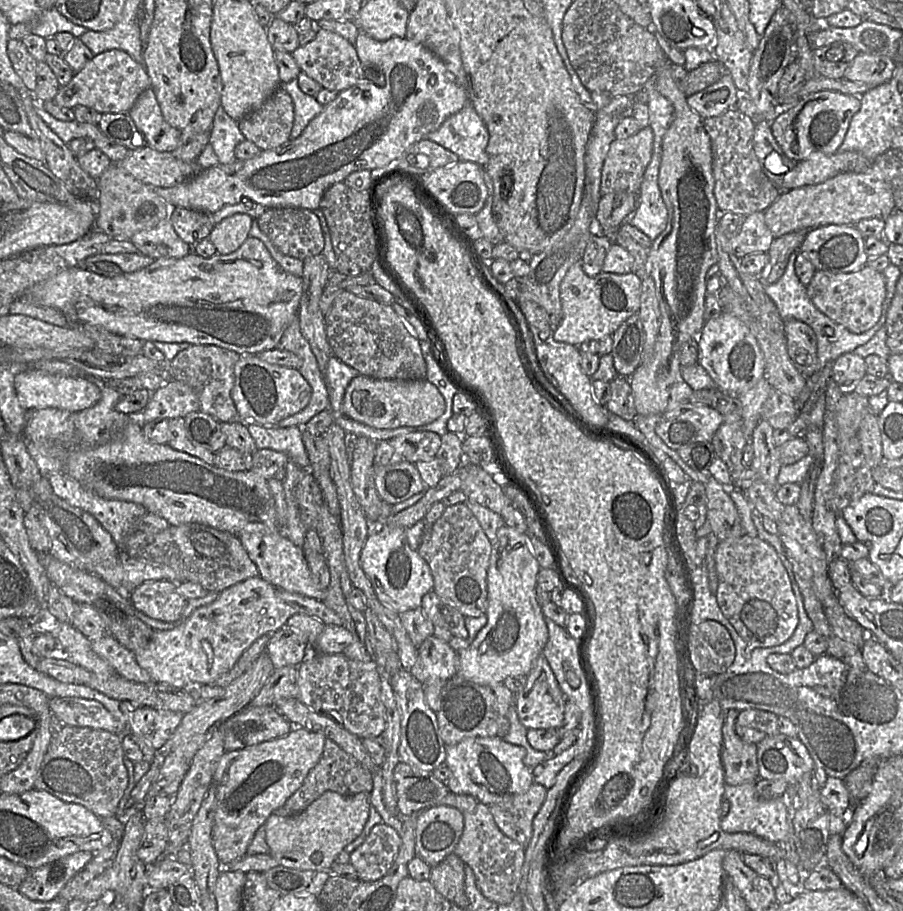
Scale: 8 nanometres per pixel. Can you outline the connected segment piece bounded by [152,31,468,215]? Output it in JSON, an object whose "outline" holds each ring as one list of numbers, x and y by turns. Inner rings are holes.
{"outline":[[359,31,359,34,357,36,356,42,354,43,354,48,357,52,358,58,360,60,360,63,363,67,364,70,366,70,366,77,364,79,368,79,369,81,373,82,374,84,378,85,379,88,381,89,375,89,375,88,371,88,370,85,368,85,368,83,365,83,364,85,362,85,362,87,358,87,358,88,354,88,354,85,341,91,340,93,338,93,337,97,331,101,329,104,325,105,322,112,319,113,314,119,312,119,310,121,310,123,307,125,307,127,303,130,303,132,296,138,296,139,291,139,288,142,284,143,283,145,280,145,279,147,276,147,274,149,270,149,270,150,260,150,259,153,248,160,236,160,232,163,229,164,225,164,225,165,221,165,221,164,217,164,216,166,213,166,209,169,203,169,203,170,199,170,198,173,193,176,192,178,176,185,170,188,162,188,162,187,153,187,153,191,170,207,170,208,185,208,185,209,189,209,189,210,195,210,195,211,199,211,199,212,204,212,208,215,213,214,217,211,219,211,220,209,222,209,225,206,228,205,234,205,237,203,240,203,242,201,253,201,255,203,261,204,263,206,265,206,266,208,305,208,305,209,309,209,311,211,319,208,320,205,320,201,325,193,325,191,332,186,333,184,337,183,337,182,342,182,344,181,344,179,351,174,352,172,356,172,356,171,361,171,361,170,371,170,373,172,373,174,382,171,382,168,385,168,386,166,388,166,392,161,396,160,404,151,406,151,410,146,412,146,414,143,420,141,423,138,426,138,426,135,432,131,435,131,436,129,438,129,441,124,452,114,455,114,456,112,458,112,459,110,461,110,466,104,468,104,468,96,467,96,467,92,466,90,460,85,460,83,457,81,457,78,455,77,455,80,449,80,446,77,446,72,450,71,453,73,453,71,449,70,447,68,447,66,444,64,444,62,438,58,435,54,433,54,431,51,429,51,427,48,423,47,420,44,416,44,414,42,411,42,409,40,407,40,405,37,404,38,399,38,399,37,393,37,390,38,386,41,376,41,372,38,370,38,367,34,365,34,364,32],[367,69,376,69,378,72,378,75,380,77,383,78,383,81,377,80,374,77,372,77,372,70,370,70,370,75]]}

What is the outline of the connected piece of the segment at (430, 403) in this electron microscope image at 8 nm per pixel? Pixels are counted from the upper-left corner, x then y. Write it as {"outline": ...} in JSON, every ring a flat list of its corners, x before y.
{"outline":[[364,375,353,378,346,388,342,414,378,429,418,427,438,419,446,409,444,397,427,379,376,379]]}

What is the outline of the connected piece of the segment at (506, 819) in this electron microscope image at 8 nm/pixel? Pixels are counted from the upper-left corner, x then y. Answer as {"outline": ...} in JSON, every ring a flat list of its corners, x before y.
{"outline":[[533,782,529,789,502,803,488,805,499,829,526,846,533,834,533,820,545,801,548,789]]}

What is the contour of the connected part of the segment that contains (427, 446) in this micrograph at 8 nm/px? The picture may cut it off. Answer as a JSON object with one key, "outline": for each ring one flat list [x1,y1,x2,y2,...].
{"outline":[[423,431,423,432,412,432,404,435,400,435,394,438,391,438,389,440,384,441,390,441,390,444,399,452,402,454,404,461,410,462,410,463,416,463,419,461,430,461,436,457,436,454,440,448,441,445,441,436,434,432,430,431]]}

